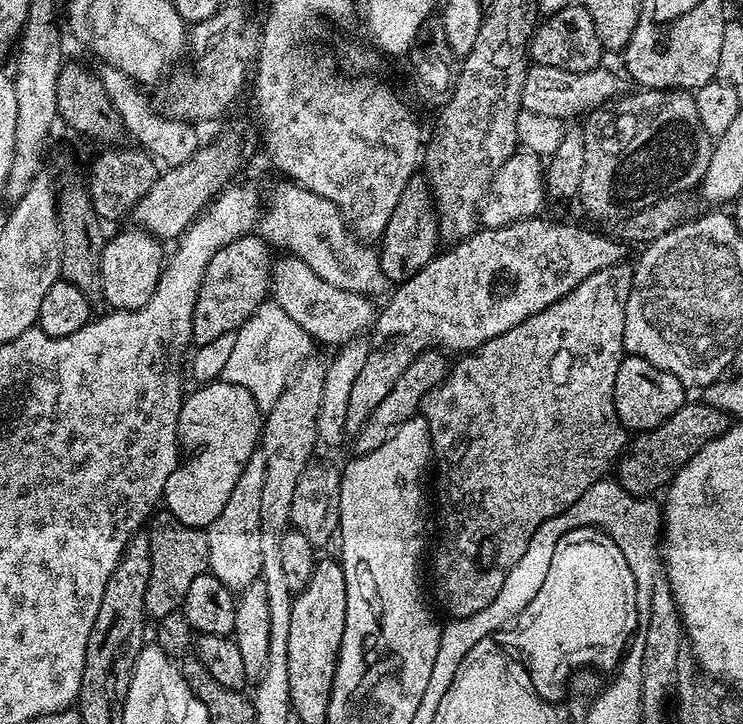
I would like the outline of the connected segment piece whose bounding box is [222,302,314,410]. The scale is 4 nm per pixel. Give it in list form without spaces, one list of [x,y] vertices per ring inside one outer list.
[[[275,302],[264,303],[246,323],[237,327],[235,333],[234,350],[222,378],[234,386],[250,390],[256,405],[262,410],[269,410],[284,393],[292,373],[311,357],[308,355],[312,352],[314,341]]]

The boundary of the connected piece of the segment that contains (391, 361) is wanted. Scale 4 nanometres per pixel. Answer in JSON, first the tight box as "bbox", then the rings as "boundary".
{"bbox":[344,218,626,434],"boundary":[[[533,218],[530,220],[519,220],[518,222],[507,224],[501,228],[481,227],[479,230],[473,232],[472,235],[464,237],[463,240],[455,241],[451,246],[448,246],[448,249],[445,247],[443,251],[432,257],[432,261],[427,266],[422,270],[418,270],[418,274],[414,274],[414,278],[404,281],[403,284],[395,289],[396,293],[385,302],[384,309],[381,312],[379,309],[378,315],[375,317],[370,329],[372,344],[370,343],[370,347],[368,348],[366,362],[362,366],[362,371],[359,372],[353,389],[350,390],[350,403],[346,409],[346,422],[344,423],[345,433],[355,434],[362,430],[366,418],[370,418],[370,414],[376,409],[378,402],[382,402],[382,398],[386,398],[386,394],[390,394],[390,390],[394,390],[394,382],[398,382],[398,378],[402,378],[402,374],[406,374],[406,370],[414,362],[414,358],[418,358],[423,352],[429,351],[431,348],[443,350],[445,353],[456,352],[455,354],[473,352],[478,346],[490,342],[490,338],[498,338],[498,334],[506,334],[506,330],[518,326],[518,322],[522,322],[526,318],[530,318],[534,314],[546,310],[546,306],[558,302],[558,298],[570,294],[570,290],[574,290],[574,286],[578,286],[578,282],[590,278],[590,274],[598,274],[598,270],[606,270],[610,266],[621,263],[625,259],[624,251],[626,251],[626,248],[619,239],[613,238],[611,240],[608,236],[599,236],[598,233],[591,232],[588,228],[579,228],[576,224],[555,224],[552,220],[544,219]]]}

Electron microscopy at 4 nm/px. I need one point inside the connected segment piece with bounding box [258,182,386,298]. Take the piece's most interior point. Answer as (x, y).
(306, 225)

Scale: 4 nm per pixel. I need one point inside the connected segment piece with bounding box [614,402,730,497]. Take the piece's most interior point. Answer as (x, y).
(650, 462)

